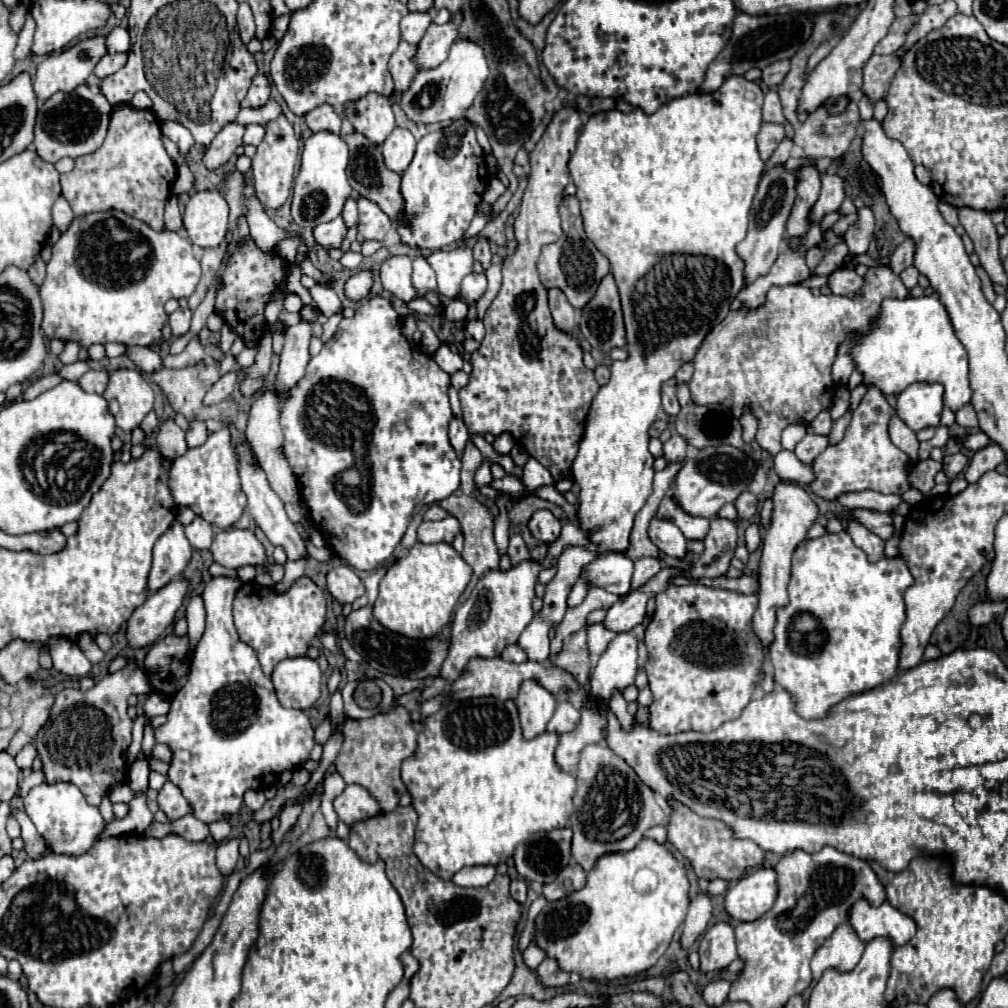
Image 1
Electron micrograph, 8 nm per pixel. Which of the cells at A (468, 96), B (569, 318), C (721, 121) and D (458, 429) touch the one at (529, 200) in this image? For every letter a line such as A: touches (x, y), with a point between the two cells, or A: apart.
A: apart
B: touches (552, 317)
C: touches (583, 429)
D: touches (466, 425)

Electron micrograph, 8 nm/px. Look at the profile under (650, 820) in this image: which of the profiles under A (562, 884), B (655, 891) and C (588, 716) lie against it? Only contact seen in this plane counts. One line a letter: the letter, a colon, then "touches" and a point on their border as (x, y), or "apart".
A: touches (580, 865)
B: touches (614, 852)
C: touches (582, 750)

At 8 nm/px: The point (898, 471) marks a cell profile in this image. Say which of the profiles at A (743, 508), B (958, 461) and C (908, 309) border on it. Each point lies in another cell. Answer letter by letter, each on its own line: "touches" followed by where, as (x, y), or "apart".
A: apart
B: apart
C: touches (879, 390)

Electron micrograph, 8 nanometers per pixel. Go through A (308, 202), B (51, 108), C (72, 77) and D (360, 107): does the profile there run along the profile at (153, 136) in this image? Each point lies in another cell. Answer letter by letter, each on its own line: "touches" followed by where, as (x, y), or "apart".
A: apart
B: touches (104, 138)
C: apart
D: apart

